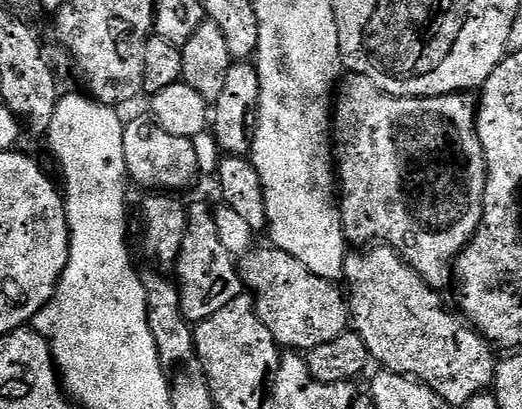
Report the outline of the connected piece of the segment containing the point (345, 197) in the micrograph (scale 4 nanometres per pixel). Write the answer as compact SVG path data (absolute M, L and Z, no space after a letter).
M347 72L336 86L336 100L332 105L332 145L336 150L336 181L340 186L340 212L342 230L347 242L354 247L370 247L381 243L385 248L395 249L399 255L424 278L433 289L446 291L452 285L452 266L462 249L474 237L482 218L482 200L486 190L486 152L478 134L478 115L475 102L461 93L449 93L443 97L394 97L383 93L372 79L359 73Z

